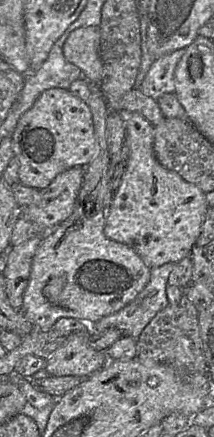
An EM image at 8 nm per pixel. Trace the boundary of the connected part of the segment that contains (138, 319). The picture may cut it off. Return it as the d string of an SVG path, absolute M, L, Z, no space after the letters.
M166 263L151 269L150 279L136 298L119 311L91 325L92 332L117 328L123 336L138 339L143 329L161 310L169 305L166 287L174 264Z

